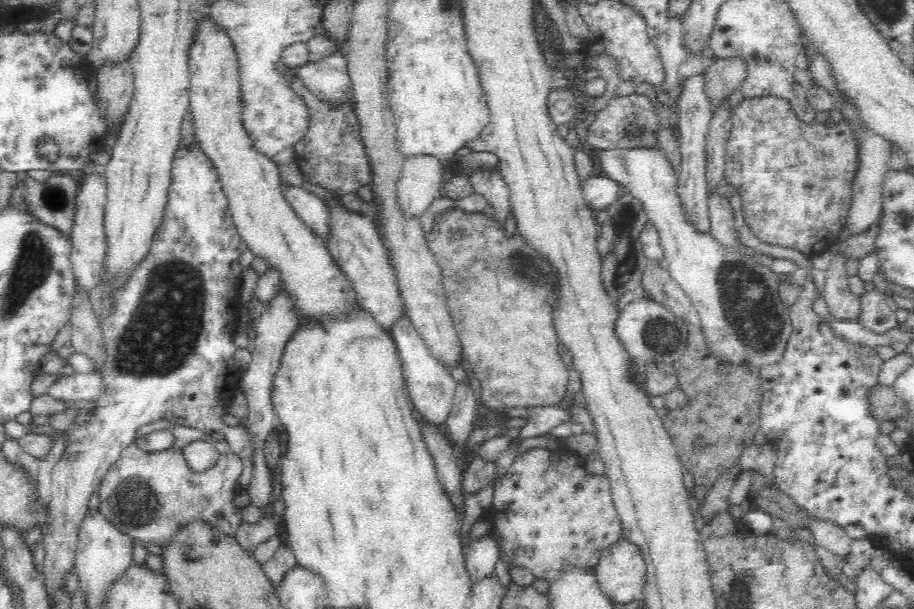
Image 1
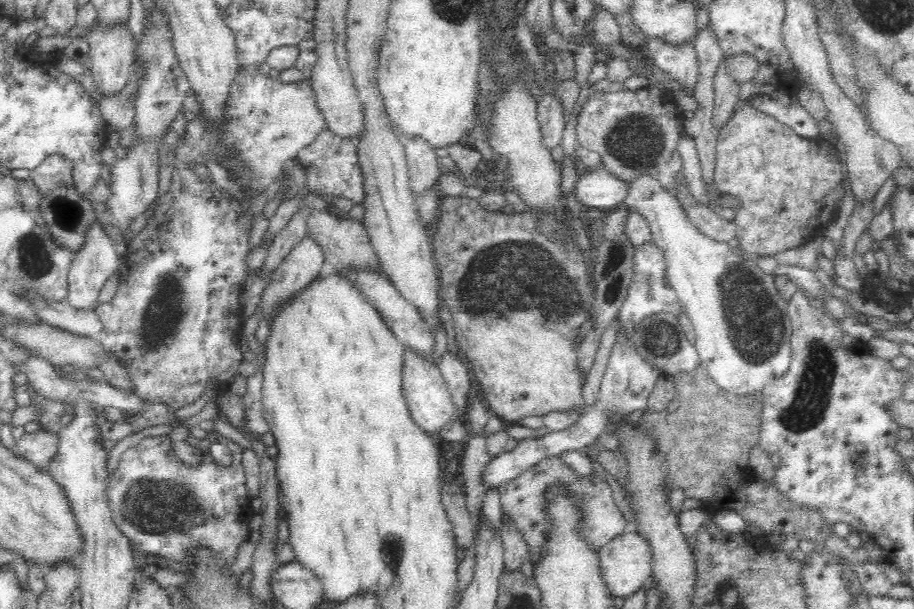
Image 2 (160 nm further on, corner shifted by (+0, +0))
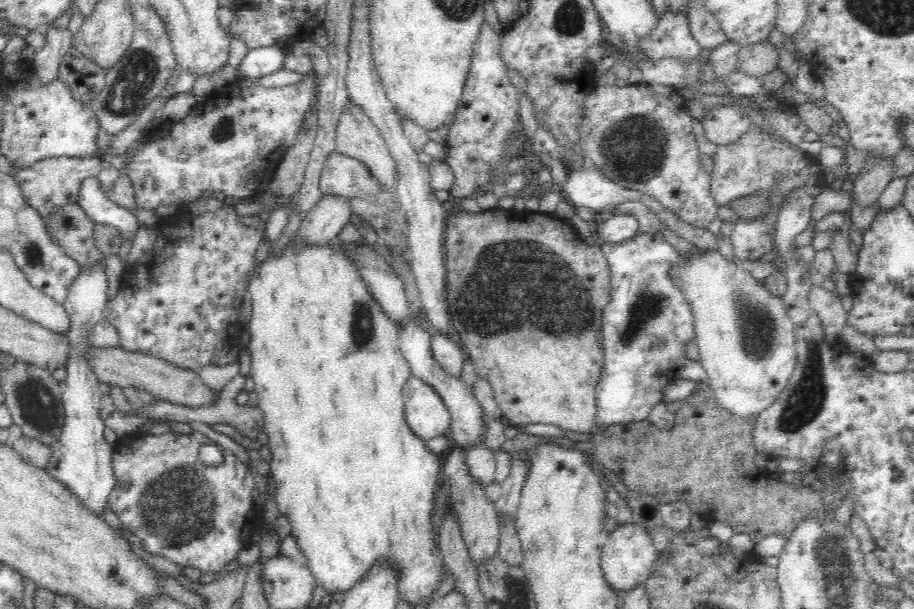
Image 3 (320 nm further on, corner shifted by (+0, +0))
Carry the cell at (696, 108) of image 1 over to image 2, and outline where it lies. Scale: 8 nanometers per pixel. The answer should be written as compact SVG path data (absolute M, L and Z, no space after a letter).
M649 38L649 52L653 54L657 68L668 73L671 80L676 80L686 97L693 98L696 81L699 80L699 67L694 46L670 47L662 41Z

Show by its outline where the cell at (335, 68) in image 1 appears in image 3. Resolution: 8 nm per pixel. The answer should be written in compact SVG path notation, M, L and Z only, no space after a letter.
M351 99L346 100L346 104L342 106L342 114L335 122L335 148L346 156L356 157L362 161L381 186L386 185L388 189L394 190L397 177L394 159L385 145L379 128L372 122L363 107L355 104Z

